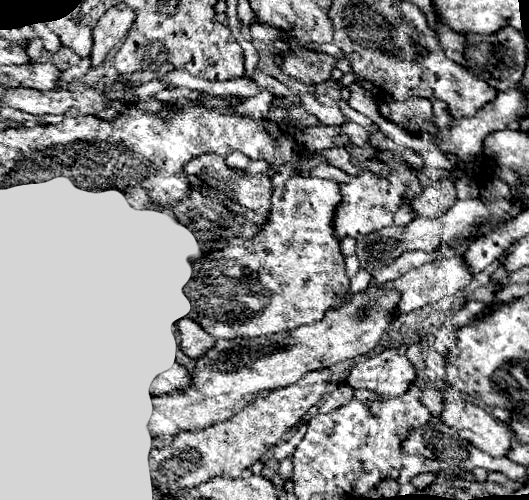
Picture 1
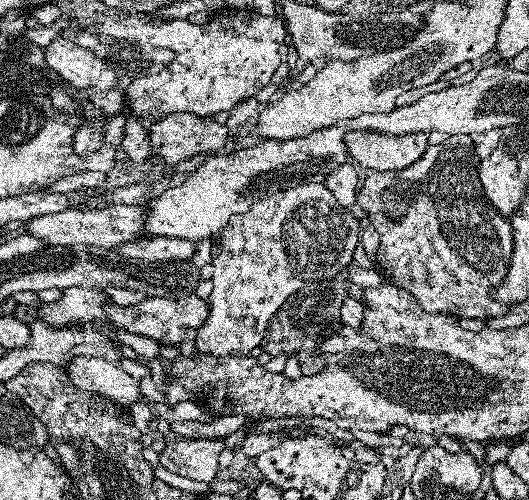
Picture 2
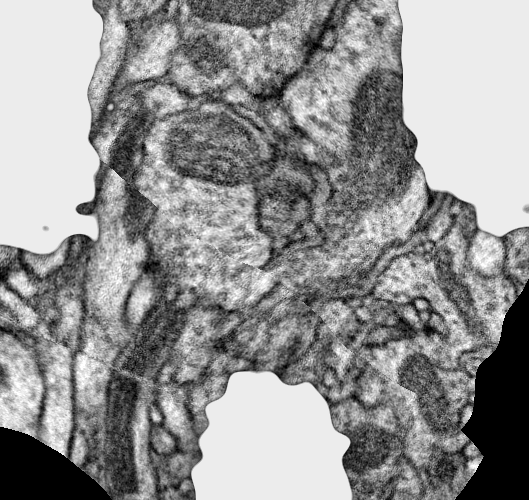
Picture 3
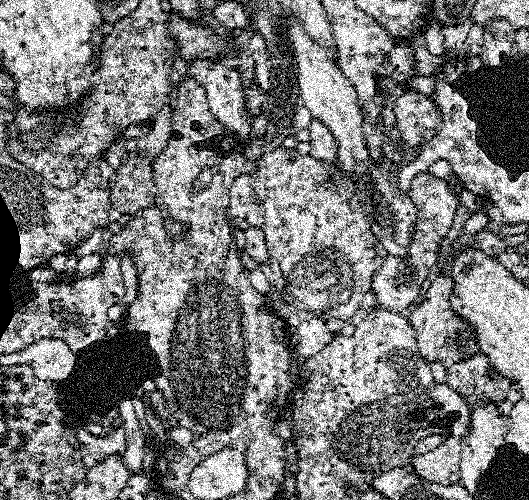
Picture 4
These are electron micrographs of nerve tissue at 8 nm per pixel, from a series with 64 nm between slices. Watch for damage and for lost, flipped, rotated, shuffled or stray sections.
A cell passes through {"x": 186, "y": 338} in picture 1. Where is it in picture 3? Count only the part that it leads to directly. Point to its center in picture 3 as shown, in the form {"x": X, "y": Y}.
{"x": 163, "y": 100}

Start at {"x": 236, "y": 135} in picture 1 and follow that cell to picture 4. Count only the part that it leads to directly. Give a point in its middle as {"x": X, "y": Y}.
{"x": 224, "y": 366}

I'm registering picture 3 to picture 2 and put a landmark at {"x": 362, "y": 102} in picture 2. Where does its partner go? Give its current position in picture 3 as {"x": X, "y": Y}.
{"x": 107, "y": 46}

